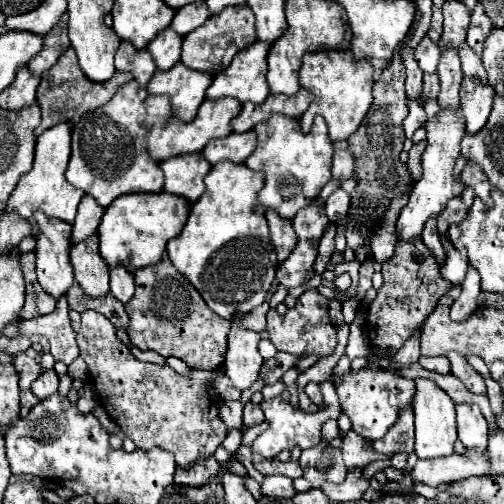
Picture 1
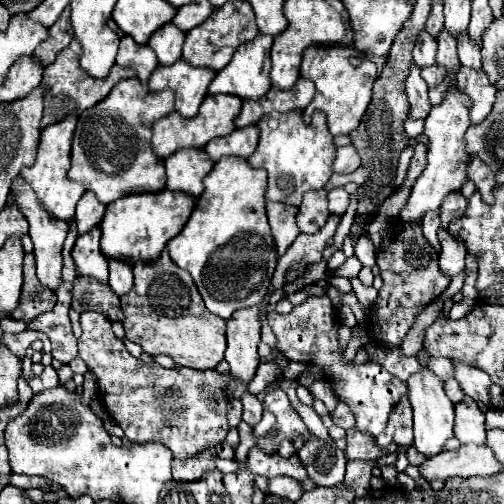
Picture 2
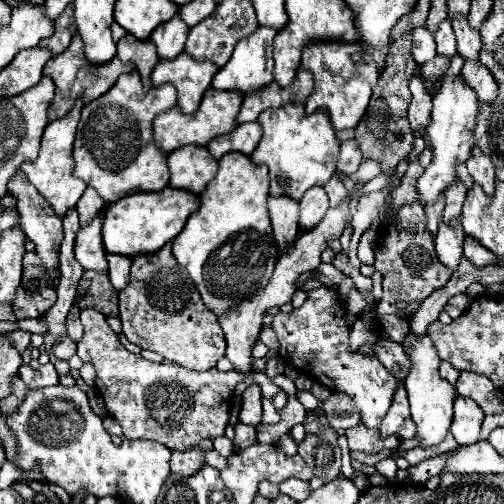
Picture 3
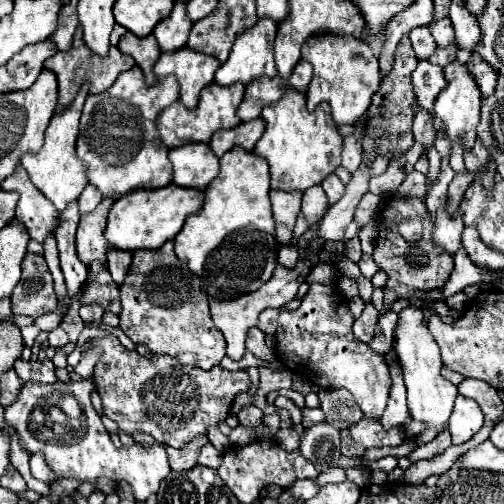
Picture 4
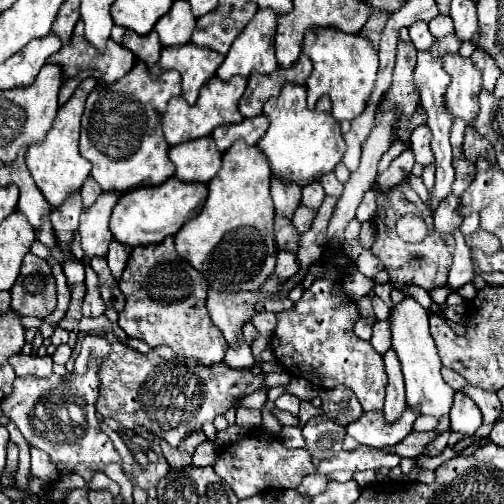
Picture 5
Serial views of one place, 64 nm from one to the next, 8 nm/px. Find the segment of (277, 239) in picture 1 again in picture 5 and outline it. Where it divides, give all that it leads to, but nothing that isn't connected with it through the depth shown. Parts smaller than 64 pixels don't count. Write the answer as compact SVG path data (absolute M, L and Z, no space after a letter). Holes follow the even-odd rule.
M272 178L272 188L270 188L270 194L272 194L272 200L274 200L274 206L276 206L276 212L278 214L284 214L288 218L292 218L294 210L298 208L300 204L300 188L296 182L288 182L284 184L280 178Z

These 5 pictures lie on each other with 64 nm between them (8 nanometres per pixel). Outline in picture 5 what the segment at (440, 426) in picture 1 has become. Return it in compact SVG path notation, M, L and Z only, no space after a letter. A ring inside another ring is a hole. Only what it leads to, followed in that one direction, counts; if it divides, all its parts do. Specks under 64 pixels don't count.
M406 296L390 310L390 332L392 332L392 350L398 354L402 364L402 374L406 380L406 402L420 410L420 414L430 414L442 418L450 412L454 390L442 380L440 358L436 352L434 338L430 336L428 326L430 310L422 308L412 296Z

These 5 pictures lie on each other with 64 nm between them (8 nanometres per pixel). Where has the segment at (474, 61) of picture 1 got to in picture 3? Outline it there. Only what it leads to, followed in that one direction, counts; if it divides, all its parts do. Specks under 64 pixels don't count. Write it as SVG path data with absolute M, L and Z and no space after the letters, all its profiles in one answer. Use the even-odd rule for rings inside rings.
M452 16L452 28L458 40L458 54L466 60L478 60L480 50L480 34L468 24L466 16Z

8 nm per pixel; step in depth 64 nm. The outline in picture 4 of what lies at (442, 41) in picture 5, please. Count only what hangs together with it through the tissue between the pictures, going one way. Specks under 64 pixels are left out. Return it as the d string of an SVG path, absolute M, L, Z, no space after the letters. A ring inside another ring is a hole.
M452 42L452 44L448 44L446 48L436 48L434 50L434 54L430 56L430 62L432 64L440 64L440 66L446 66L448 62L452 62L454 58L456 58L456 52L458 52L458 44L456 42Z

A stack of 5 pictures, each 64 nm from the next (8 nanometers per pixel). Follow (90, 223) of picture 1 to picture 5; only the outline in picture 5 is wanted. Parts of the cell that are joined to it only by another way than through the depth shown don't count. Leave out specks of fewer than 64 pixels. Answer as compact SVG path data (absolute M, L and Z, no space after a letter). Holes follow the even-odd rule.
M88 176L86 182L84 182L84 186L82 186L82 190L80 190L82 200L84 200L84 206L86 208L92 206L92 202L96 202L96 198L100 196L100 192L102 192L102 188L96 184L96 180L92 176Z

